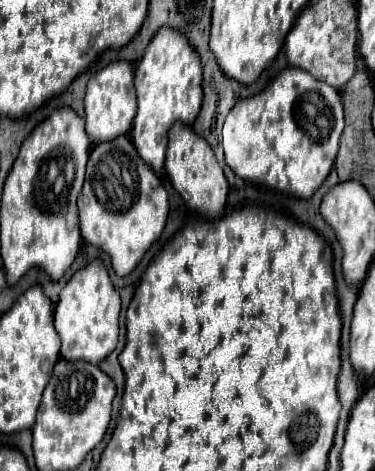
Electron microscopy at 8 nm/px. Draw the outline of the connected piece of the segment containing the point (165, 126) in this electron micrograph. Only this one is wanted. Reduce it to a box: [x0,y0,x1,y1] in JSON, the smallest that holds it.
[132,29,202,173]

